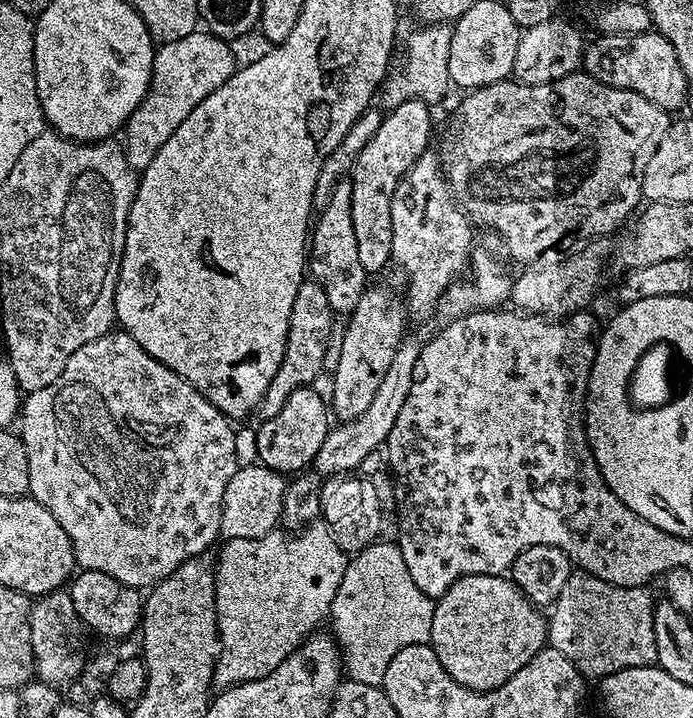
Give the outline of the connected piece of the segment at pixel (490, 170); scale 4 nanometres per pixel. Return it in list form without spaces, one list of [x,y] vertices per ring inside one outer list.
[[[577,70],[569,76],[545,84],[521,84],[512,78],[499,80],[490,86],[473,88],[465,96],[468,97],[457,106],[456,113],[448,124],[448,141],[444,144],[444,152],[442,151],[442,171],[448,180],[448,189],[452,192],[453,200],[463,209],[464,215],[473,225],[481,224],[482,227],[497,232],[505,250],[520,263],[520,266],[528,266],[539,261],[536,259],[543,252],[558,247],[563,240],[568,240],[571,236],[576,240],[604,236],[607,232],[614,231],[628,215],[631,217],[637,211],[642,200],[640,191],[646,162],[654,158],[654,150],[658,150],[658,142],[666,138],[666,130],[670,123],[669,113],[654,102],[650,102],[650,98],[642,98],[642,94],[634,94],[630,90],[598,82],[583,70]]]

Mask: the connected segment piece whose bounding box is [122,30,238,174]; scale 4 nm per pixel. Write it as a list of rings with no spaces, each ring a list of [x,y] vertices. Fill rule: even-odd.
[[[207,30],[191,32],[186,34],[186,38],[178,38],[178,42],[160,44],[156,48],[150,74],[150,86],[146,90],[142,102],[136,107],[134,114],[130,114],[127,124],[122,129],[124,157],[128,159],[128,164],[132,167],[133,172],[137,174],[144,172],[146,166],[150,166],[150,162],[154,162],[154,154],[158,154],[158,150],[162,150],[162,146],[169,140],[170,134],[174,134],[174,130],[178,130],[178,126],[182,126],[182,122],[186,122],[186,118],[190,118],[194,106],[206,102],[206,98],[210,98],[210,94],[214,94],[214,90],[218,90],[218,86],[222,86],[222,82],[226,82],[236,73],[238,61],[236,61],[235,54],[232,53],[232,48],[233,45],[229,41],[219,40],[217,36],[213,36]]]

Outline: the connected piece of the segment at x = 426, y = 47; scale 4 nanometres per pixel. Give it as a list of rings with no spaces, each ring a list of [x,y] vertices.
[[[448,24],[425,25],[418,29],[408,40],[408,52],[402,62],[402,66],[396,70],[393,69],[385,77],[381,85],[380,104],[383,109],[391,110],[396,108],[404,101],[423,99],[429,106],[436,106],[446,94],[448,88],[451,89],[452,83],[449,78],[449,52],[450,38],[452,37],[452,27]]]

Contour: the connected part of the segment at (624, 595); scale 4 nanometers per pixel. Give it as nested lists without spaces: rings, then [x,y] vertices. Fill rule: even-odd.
[[[583,570],[573,571],[572,576],[562,586],[562,594],[558,594],[556,603],[551,605],[552,617],[547,617],[548,644],[556,648],[566,658],[576,664],[576,669],[585,677],[603,678],[612,672],[624,668],[642,667],[656,664],[656,647],[654,646],[654,607],[653,597],[647,596],[644,588],[623,588],[602,582],[588,575]]]

